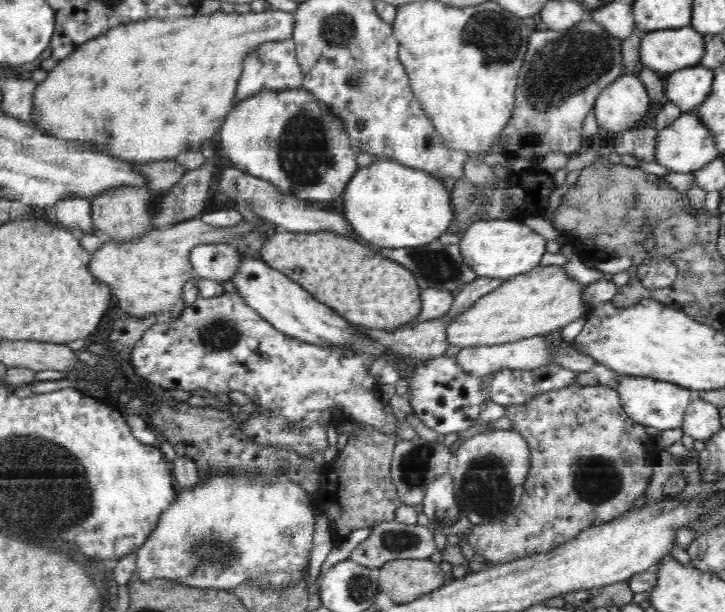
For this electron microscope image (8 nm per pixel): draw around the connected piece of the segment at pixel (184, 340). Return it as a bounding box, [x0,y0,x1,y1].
[129,291,396,457]

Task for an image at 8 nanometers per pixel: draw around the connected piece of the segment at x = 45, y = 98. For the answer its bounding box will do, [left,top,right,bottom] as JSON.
[31,9,295,163]

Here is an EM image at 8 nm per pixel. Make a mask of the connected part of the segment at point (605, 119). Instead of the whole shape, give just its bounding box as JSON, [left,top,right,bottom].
[593,75,650,134]

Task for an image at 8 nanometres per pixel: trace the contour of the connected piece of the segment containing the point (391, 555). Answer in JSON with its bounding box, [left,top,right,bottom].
[351,522,436,569]

